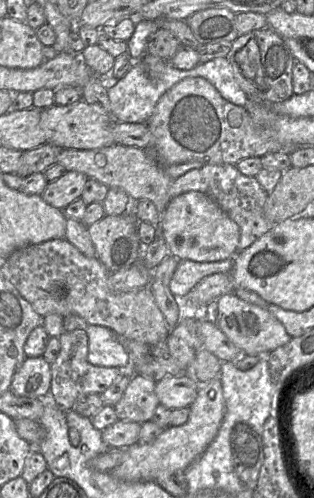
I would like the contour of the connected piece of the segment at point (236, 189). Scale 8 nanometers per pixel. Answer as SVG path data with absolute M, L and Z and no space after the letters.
M206 164L199 169L191 170L171 183L169 197L174 199L181 194L192 191L201 192L212 198L239 226L239 251L249 248L255 241L274 227L264 214L264 206L268 193L260 186L255 177L243 175L236 165Z

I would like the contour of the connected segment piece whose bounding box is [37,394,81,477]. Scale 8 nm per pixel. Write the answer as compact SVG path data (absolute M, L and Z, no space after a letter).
M51 394L41 398L43 403L43 414L39 422L45 430L45 437L37 449L43 454L48 469L55 477L67 474L66 467L58 466L58 460L64 454L68 455L68 463L75 462L75 458L81 455L80 447L74 447L69 440L67 412L62 410Z

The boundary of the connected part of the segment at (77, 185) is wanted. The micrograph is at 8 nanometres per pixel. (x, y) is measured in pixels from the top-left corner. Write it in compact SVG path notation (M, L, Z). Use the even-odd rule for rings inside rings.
M66 171L57 180L48 182L41 197L50 206L63 210L81 197L87 180L88 177L80 172Z

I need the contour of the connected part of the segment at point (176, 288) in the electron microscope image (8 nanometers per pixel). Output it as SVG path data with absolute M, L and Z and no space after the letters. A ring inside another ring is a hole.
M234 257L220 262L194 262L179 260L170 281L169 289L174 297L185 298L203 279L213 274L226 274L234 265Z

